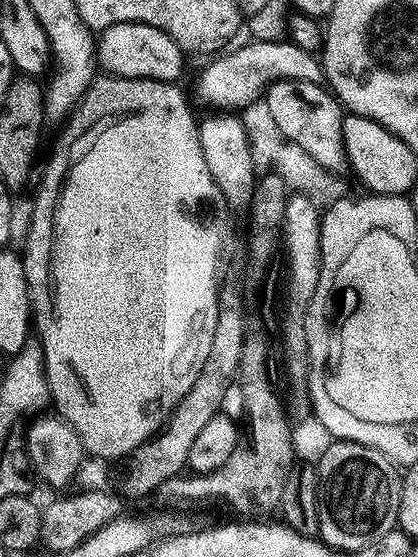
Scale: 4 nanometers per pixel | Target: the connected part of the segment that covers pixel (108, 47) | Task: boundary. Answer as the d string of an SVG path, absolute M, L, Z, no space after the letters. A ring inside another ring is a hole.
M115 23L100 30L95 41L95 61L102 65L106 74L114 77L138 77L156 81L178 80L177 76L185 69L186 54L159 27L147 23Z

